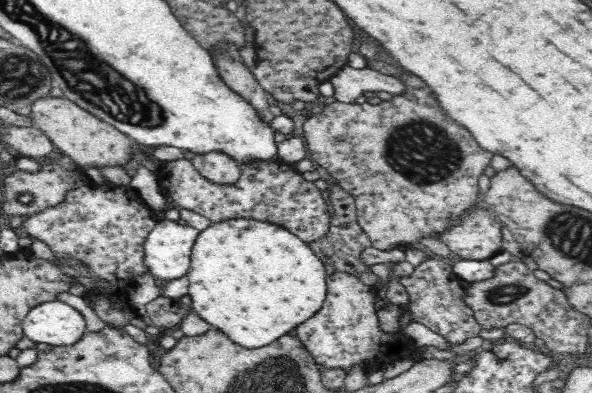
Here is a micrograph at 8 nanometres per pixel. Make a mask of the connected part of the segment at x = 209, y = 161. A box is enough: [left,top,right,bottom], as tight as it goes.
[192,149,242,183]

